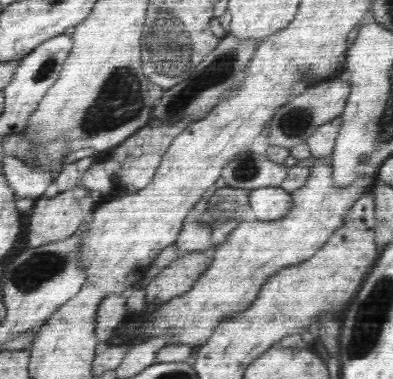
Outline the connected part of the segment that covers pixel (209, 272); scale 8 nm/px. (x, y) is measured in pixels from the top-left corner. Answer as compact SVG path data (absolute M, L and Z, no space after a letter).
M315 159L305 184L290 194L293 206L283 218L272 221L241 221L229 234L228 240L221 242L221 246L217 246L210 253L211 265L201 274L193 289L181 296L171 298L168 302L161 303L161 308L157 312L153 312L145 320L145 324L141 324L139 328L133 328L133 336L145 338L145 340L165 336L166 344L169 345L179 343L189 344L195 348L200 347L213 334L217 326L227 320L227 317L235 317L236 314L244 313L259 296L261 288L268 284L269 278L275 277L277 273L281 272L281 269L297 266L312 258L317 250L320 250L329 240L329 236L342 225L353 203L365 193L369 193L376 180L376 177L361 177L348 187L339 189L333 185L328 159Z

